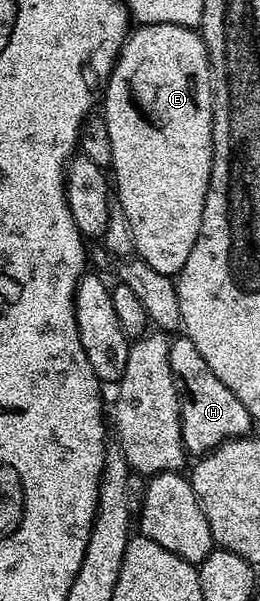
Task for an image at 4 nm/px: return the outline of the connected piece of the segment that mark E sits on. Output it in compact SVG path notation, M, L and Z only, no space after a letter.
M152 22L139 25L138 28L139 30L135 34L133 31L122 43L122 49L104 82L104 90L106 86L104 117L108 136L112 140L112 160L114 161L112 178L116 183L116 202L121 206L126 222L130 225L137 257L150 265L156 272L177 276L184 268L184 264L188 264L188 256L192 256L192 248L200 236L202 217L204 216L204 200L210 183L210 165L214 159L214 83L210 68L210 54L206 51L206 44L202 40L201 33L189 26Z

